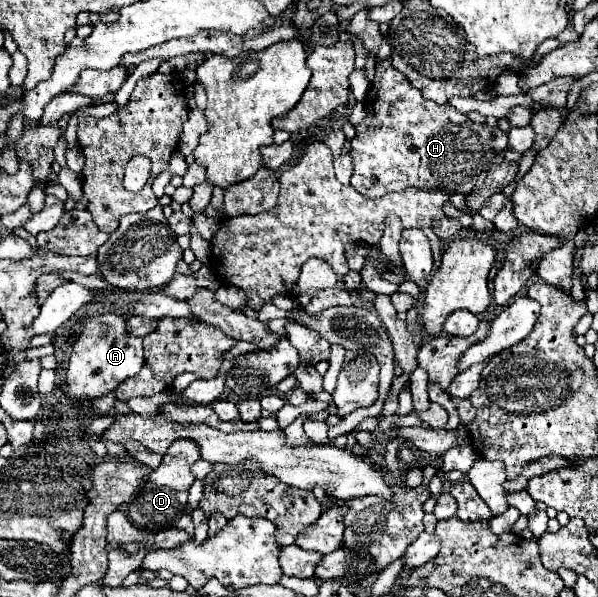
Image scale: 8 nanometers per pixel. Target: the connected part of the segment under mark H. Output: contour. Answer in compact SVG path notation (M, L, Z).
M391 62L377 64L375 80L365 98L367 116L359 124L355 142L351 140L351 156L353 156L353 176L351 186L363 196L381 198L389 192L399 192L405 188L427 188L441 190L447 194L459 192L469 194L483 172L487 162L493 162L507 148L507 134L499 128L489 128L487 124L471 122L465 114L457 112L449 104L437 106L435 102L427 102L415 88L409 86L407 78L397 72Z

